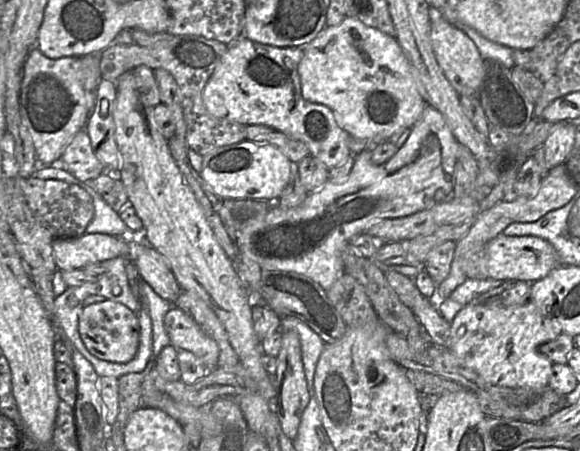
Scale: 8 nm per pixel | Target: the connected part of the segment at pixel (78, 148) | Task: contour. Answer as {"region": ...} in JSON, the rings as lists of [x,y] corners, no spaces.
{"region":[[[81,130],[76,132],[76,134],[69,141],[62,154],[60,165],[53,167],[62,167],[70,174],[72,174],[76,179],[84,183],[96,179],[101,173],[104,172],[104,166],[97,159],[92,150],[91,140],[88,134]]]}

